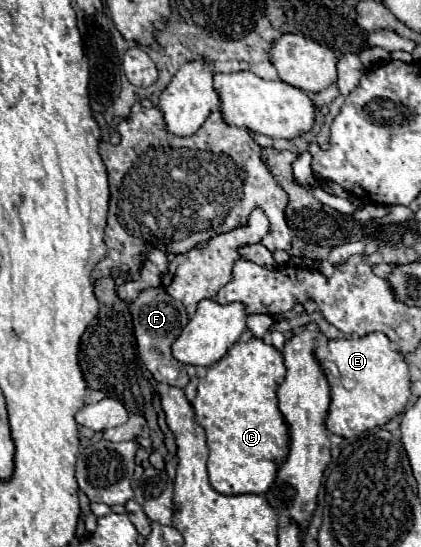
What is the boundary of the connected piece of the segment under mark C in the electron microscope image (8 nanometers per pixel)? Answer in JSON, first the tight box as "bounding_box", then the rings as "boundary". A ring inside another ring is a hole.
{"bounding_box":[195,337,289,495],"boundary":[[[251,337],[249,341],[237,341],[223,359],[213,363],[207,369],[205,377],[199,379],[197,397],[195,397],[195,417],[199,425],[207,433],[209,445],[209,461],[207,471],[215,491],[227,495],[241,495],[241,493],[267,493],[273,485],[279,467],[285,463],[289,455],[289,427],[279,411],[277,403],[277,387],[285,379],[285,365],[283,355],[273,345],[265,343],[263,339]]]}

